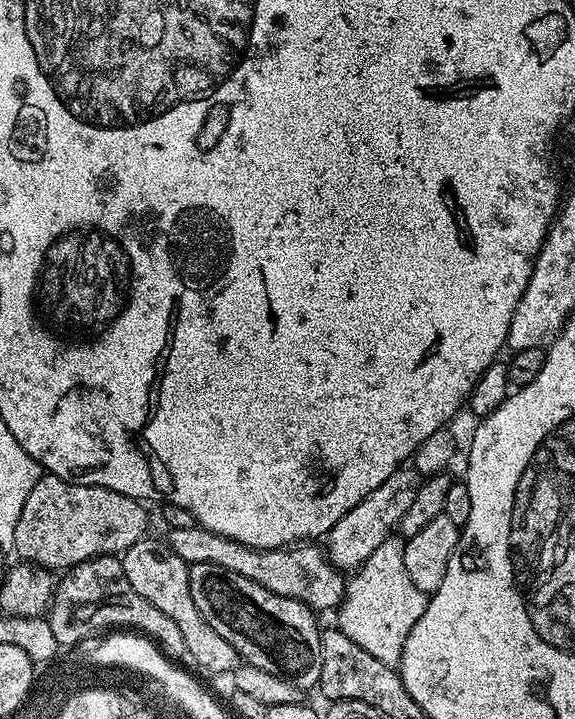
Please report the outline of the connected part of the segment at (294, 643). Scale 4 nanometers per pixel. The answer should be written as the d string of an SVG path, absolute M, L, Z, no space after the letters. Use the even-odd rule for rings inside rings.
M210 562L189 564L188 573L194 606L198 606L202 618L234 646L243 663L258 666L258 670L270 670L270 674L287 676L305 690L311 689L311 684L312 687L319 685L322 628L316 625L318 616L313 609Z

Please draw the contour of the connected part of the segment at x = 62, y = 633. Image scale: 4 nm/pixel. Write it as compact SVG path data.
M95 556L81 564L75 564L59 577L54 588L52 607L46 613L50 629L60 646L69 650L83 639L99 636L109 630L135 630L152 640L171 659L180 662L187 657L186 642L182 639L182 630L172 619L166 618L162 610L157 610L142 598L126 582L122 570L122 559L115 556Z

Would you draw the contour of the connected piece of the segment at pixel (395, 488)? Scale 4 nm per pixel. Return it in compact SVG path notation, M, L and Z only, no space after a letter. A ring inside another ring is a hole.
M404 466L396 469L390 478L386 478L386 482L382 482L382 486L378 486L378 490L366 494L366 498L362 498L354 510L342 514L342 518L334 522L326 537L326 555L341 573L348 574L363 566L366 558L370 558L370 554L374 554L374 550L378 550L378 546L382 546L382 542L386 542L386 538L399 529L402 515L414 502L414 496L422 483L415 469L406 469Z

